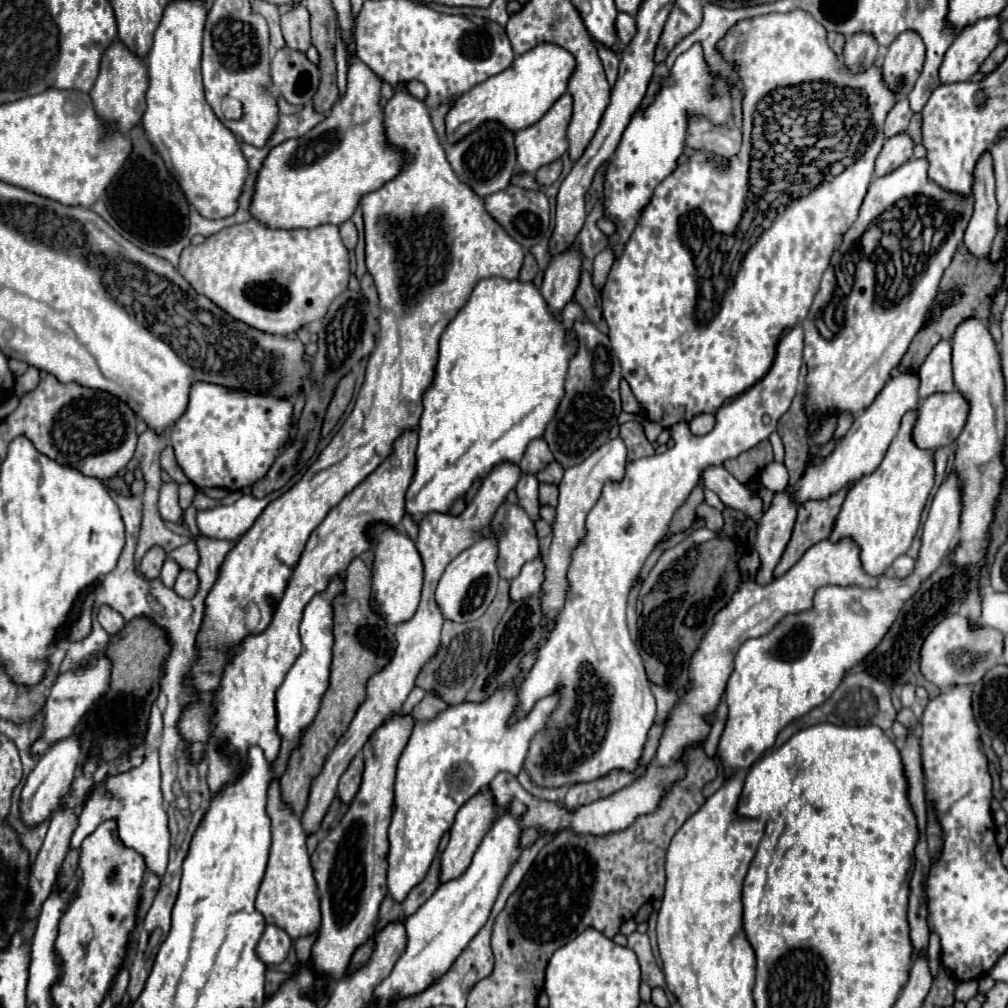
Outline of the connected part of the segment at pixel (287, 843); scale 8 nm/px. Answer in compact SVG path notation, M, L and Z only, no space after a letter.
M279 780L271 784L267 814L271 816L273 824L273 842L265 878L259 888L257 910L265 916L267 924L283 928L293 940L301 936L311 936L319 930L321 924L317 882L313 878L313 868L309 864L309 852L305 848L307 834L301 826L301 820L299 816L287 816L287 812L283 812L283 800L279 800Z

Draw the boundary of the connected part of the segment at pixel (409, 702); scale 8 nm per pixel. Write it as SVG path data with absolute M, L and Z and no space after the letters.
M415 686L402 706L402 713L410 714L413 708L424 698L425 694L426 692L422 688Z

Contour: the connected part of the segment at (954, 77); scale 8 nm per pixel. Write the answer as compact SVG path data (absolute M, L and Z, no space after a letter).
M991 16L991 18L979 20L973 26L963 28L963 32L953 40L939 68L941 82L949 84L949 82L969 80L979 70L983 60L999 44L1001 40L999 28L1001 28L999 16Z

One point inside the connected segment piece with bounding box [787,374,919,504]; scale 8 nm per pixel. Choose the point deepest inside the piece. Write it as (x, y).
(862, 449)

